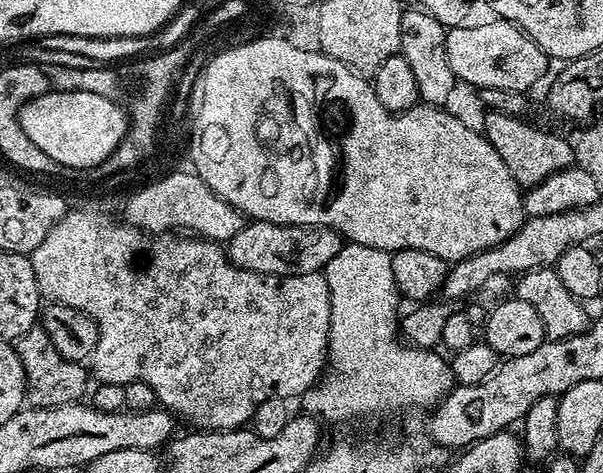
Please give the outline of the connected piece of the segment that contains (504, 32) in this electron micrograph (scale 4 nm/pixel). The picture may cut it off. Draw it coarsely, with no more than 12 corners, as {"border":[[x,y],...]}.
{"border":[[516,24],[447,28],[446,57],[473,89],[531,92],[548,54]]}

